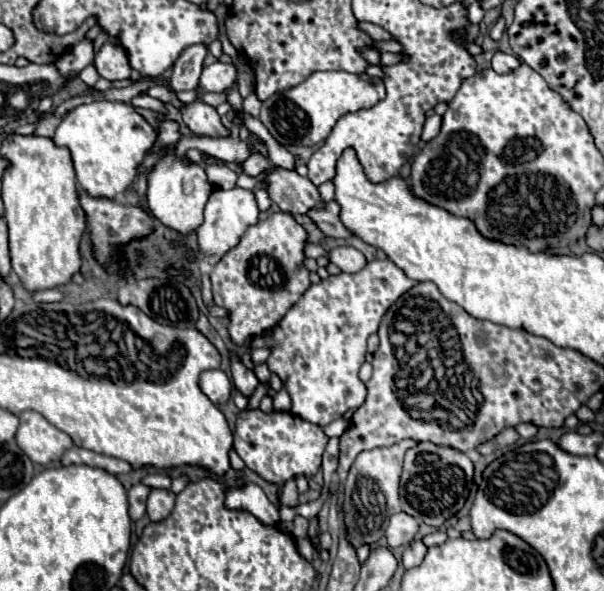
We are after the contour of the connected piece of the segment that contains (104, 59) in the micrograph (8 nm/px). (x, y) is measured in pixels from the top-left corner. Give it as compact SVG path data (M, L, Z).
M109 37L95 55L95 69L101 77L109 81L129 79L131 65L127 61L127 51L119 45L115 37Z

